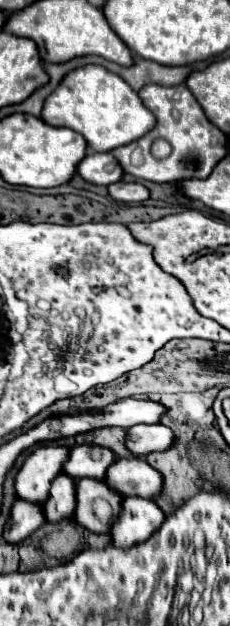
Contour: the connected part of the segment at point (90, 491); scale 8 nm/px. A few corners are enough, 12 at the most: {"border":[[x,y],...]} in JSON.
{"border":[[105,479],[77,481],[75,519],[107,533],[123,495]]}

